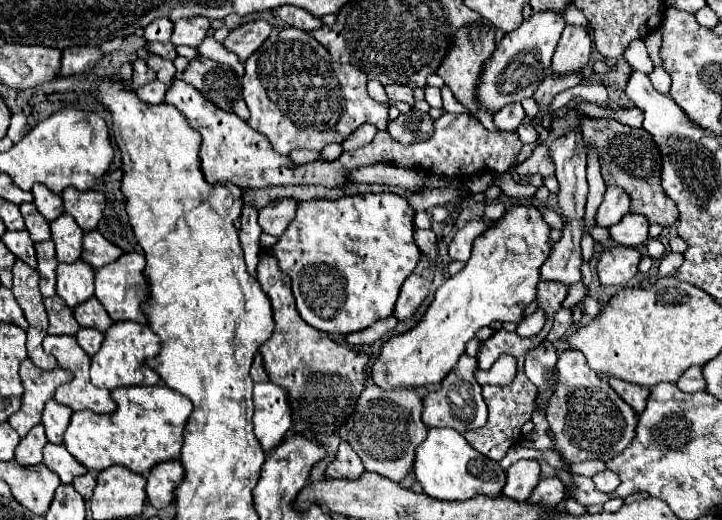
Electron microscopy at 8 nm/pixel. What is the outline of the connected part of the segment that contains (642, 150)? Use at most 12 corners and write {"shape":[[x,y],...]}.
{"shape":[[584,118],[606,184],[632,212],[672,226],[680,212],[662,190],[652,136],[616,120]]}

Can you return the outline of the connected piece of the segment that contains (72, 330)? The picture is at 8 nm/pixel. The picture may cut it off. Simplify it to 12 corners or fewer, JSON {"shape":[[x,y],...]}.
{"shape":[[60,296],[44,300],[48,334],[78,332],[72,308]]}

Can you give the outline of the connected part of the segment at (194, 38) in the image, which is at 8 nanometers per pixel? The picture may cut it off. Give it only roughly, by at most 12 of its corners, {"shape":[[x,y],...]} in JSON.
{"shape":[[208,18],[174,22],[170,42],[198,48],[210,28]]}

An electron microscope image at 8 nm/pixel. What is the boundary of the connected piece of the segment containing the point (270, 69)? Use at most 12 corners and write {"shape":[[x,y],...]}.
{"shape":[[284,28],[244,62],[248,126],[278,154],[386,130],[366,74]]}

